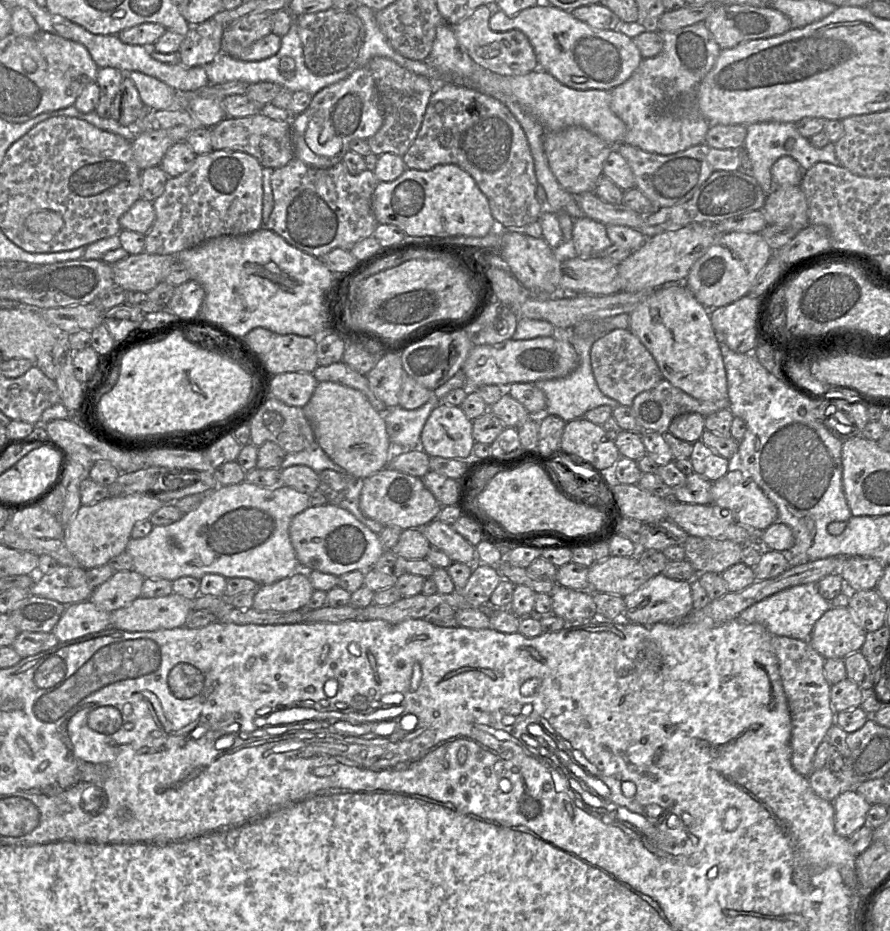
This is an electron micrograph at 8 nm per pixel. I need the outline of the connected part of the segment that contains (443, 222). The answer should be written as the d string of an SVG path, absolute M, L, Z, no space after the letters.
M455 164L426 171L407 168L391 182L380 181L372 195L372 209L379 224L395 225L407 236L482 237L494 224L487 197L474 178Z

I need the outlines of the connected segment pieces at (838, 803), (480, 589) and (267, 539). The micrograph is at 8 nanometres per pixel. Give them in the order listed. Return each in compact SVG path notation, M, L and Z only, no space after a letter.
M845 788L832 802L835 831L846 838L866 825L870 804L854 788Z
M475 563L472 574L461 593L472 607L485 607L502 579L497 566Z
M245 480L202 493L208 493L203 502L178 521L154 526L143 538L130 538L125 551L133 559L134 571L145 579L164 578L174 581L189 576L200 580L211 573L225 578L249 578L258 585L270 585L299 570L300 564L290 540L289 528L292 519L310 507L308 494L280 483L276 486L259 487Z

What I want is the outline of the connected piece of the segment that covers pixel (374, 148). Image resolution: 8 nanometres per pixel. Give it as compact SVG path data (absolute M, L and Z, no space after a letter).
M374 57L368 64L373 76L384 113L380 129L367 139L371 152L377 156L384 153L405 155L415 140L436 87L428 77L418 75L386 57Z

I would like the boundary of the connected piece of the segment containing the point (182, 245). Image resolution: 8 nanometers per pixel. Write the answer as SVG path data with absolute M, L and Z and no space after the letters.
M212 150L197 155L193 165L177 177L169 177L164 192L152 203L155 209L153 226L145 234L144 252L158 255L177 255L221 235L244 235L263 226L263 167L253 156L240 151Z

